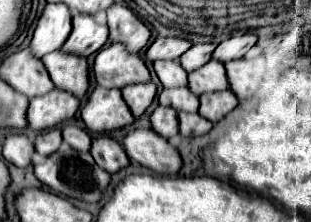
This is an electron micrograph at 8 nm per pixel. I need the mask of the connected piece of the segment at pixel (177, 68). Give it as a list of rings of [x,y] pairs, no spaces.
[[[154,61],[154,71],[164,87],[186,87],[188,73],[180,61]]]

